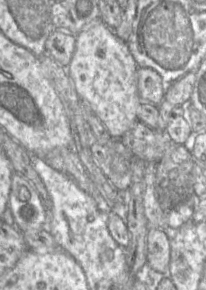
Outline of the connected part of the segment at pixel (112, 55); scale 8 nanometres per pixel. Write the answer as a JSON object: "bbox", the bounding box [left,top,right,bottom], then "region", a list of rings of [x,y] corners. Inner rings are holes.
{"bbox":[66,20,142,139],"region":[[[102,20],[90,25],[89,28],[76,35],[75,51],[66,69],[80,100],[84,100],[90,105],[93,113],[102,121],[112,138],[120,139],[136,122],[139,122],[137,112],[142,103],[137,87],[137,70],[139,67],[126,42],[119,39]]]}

